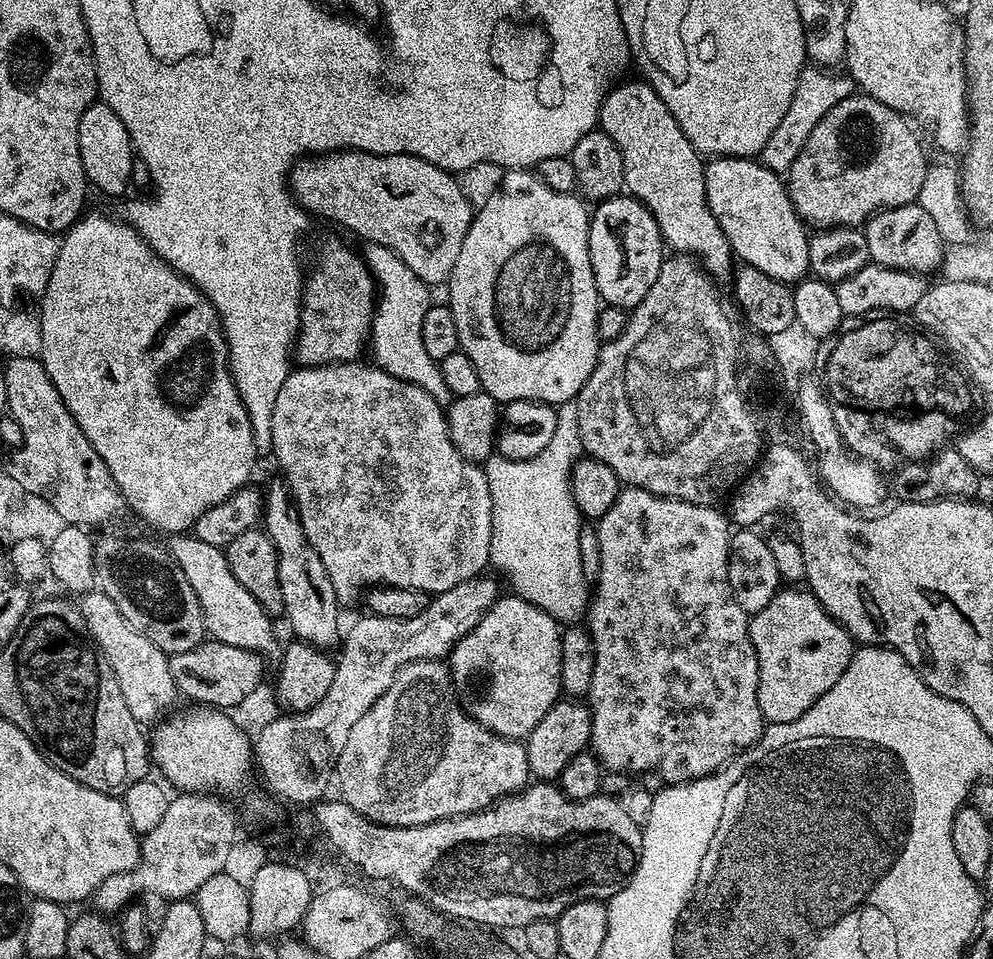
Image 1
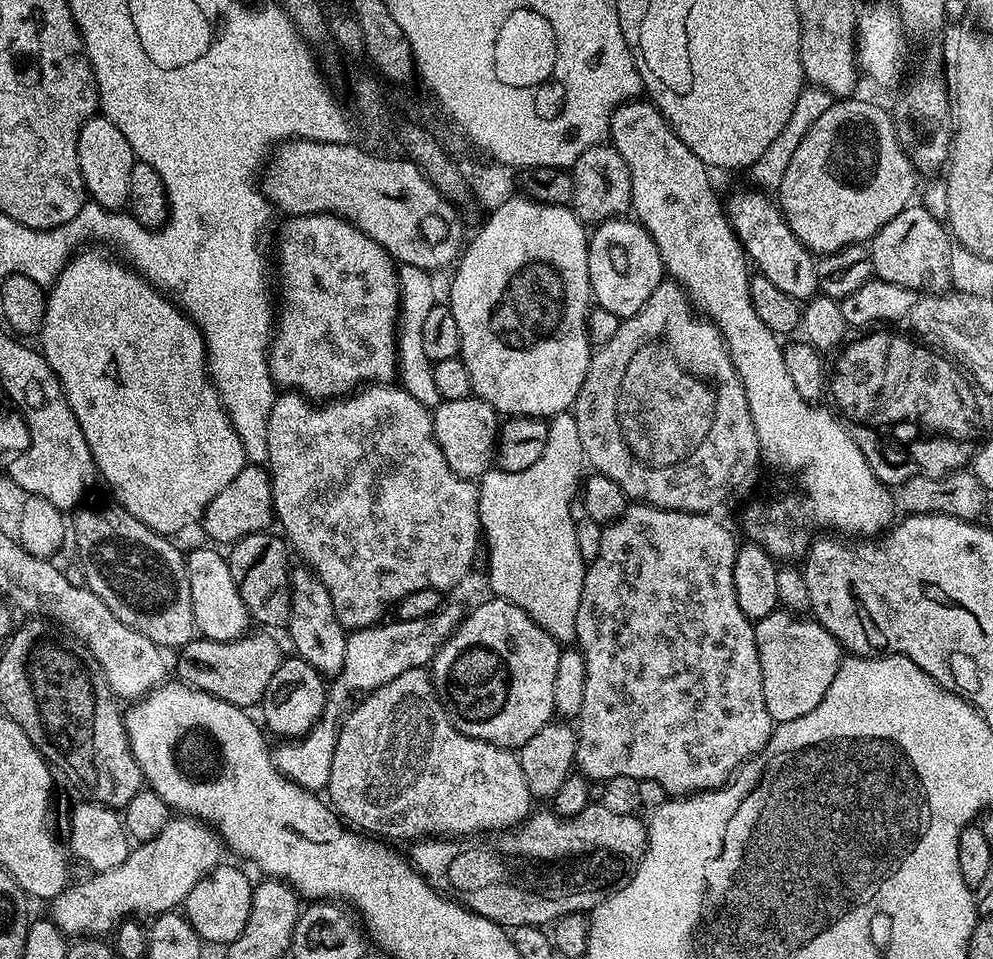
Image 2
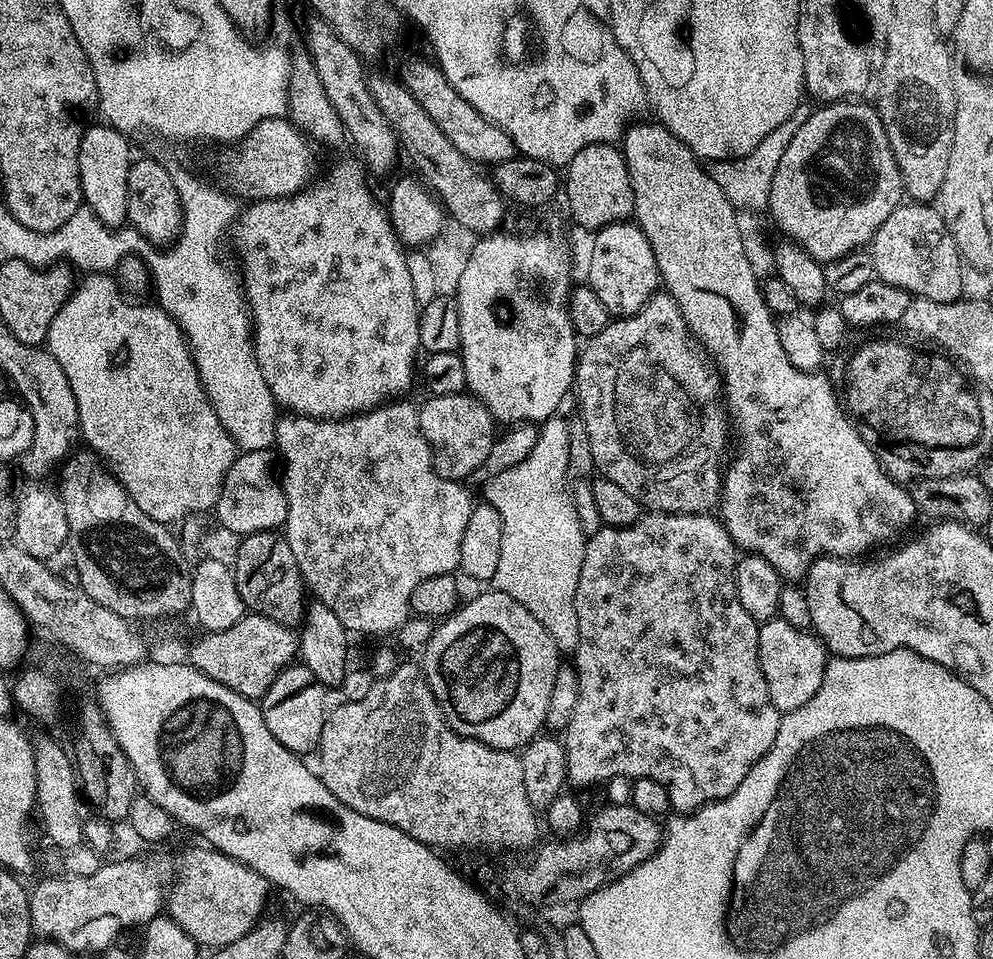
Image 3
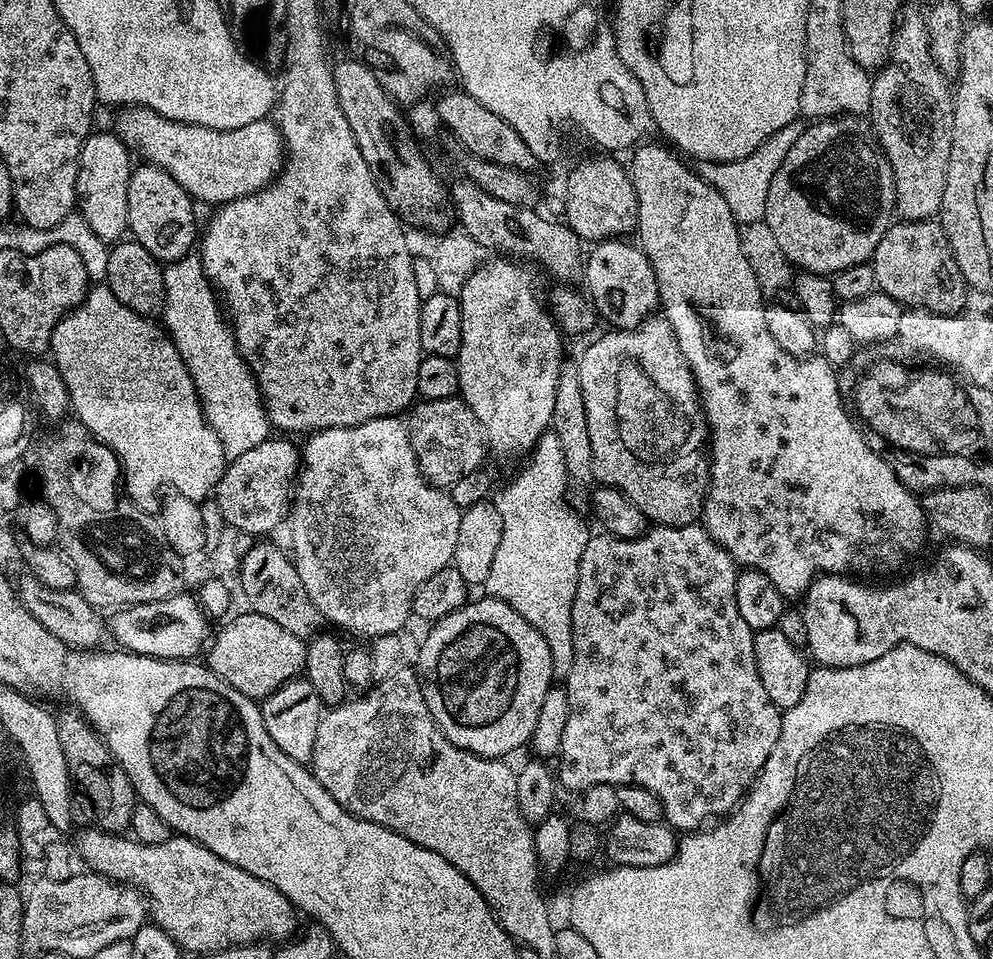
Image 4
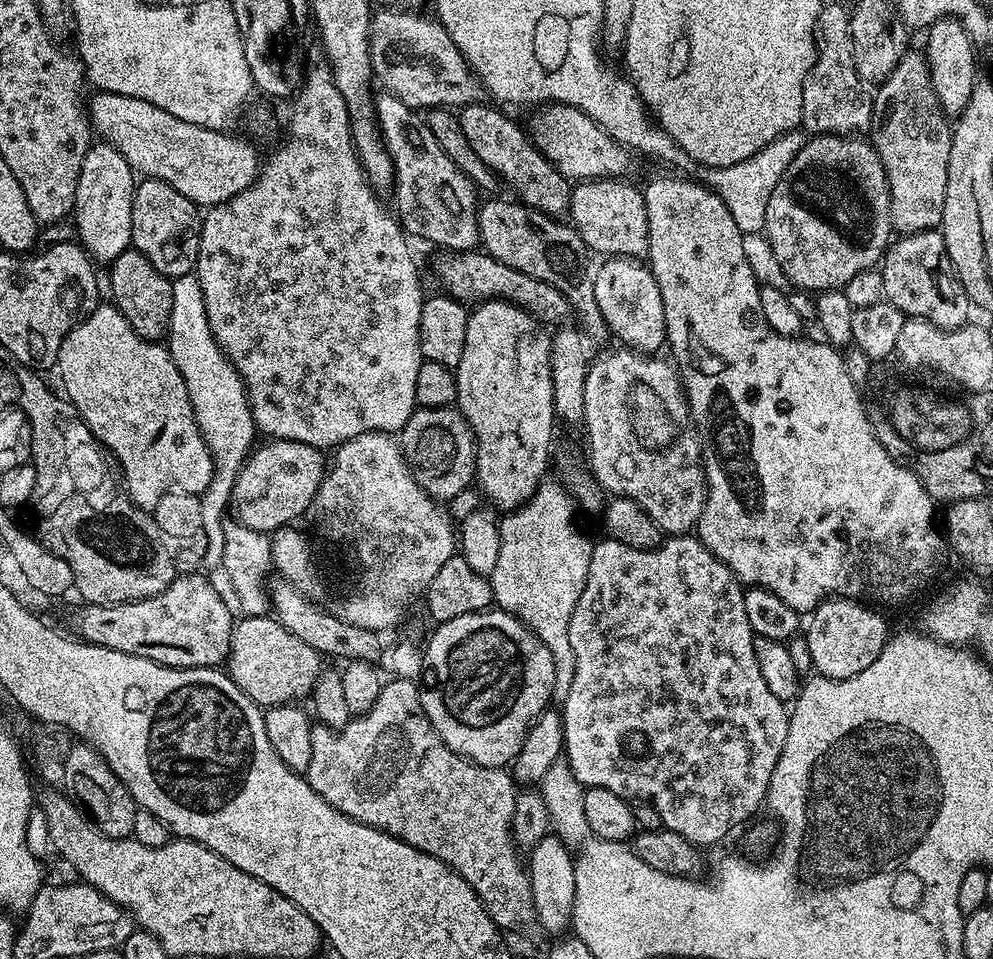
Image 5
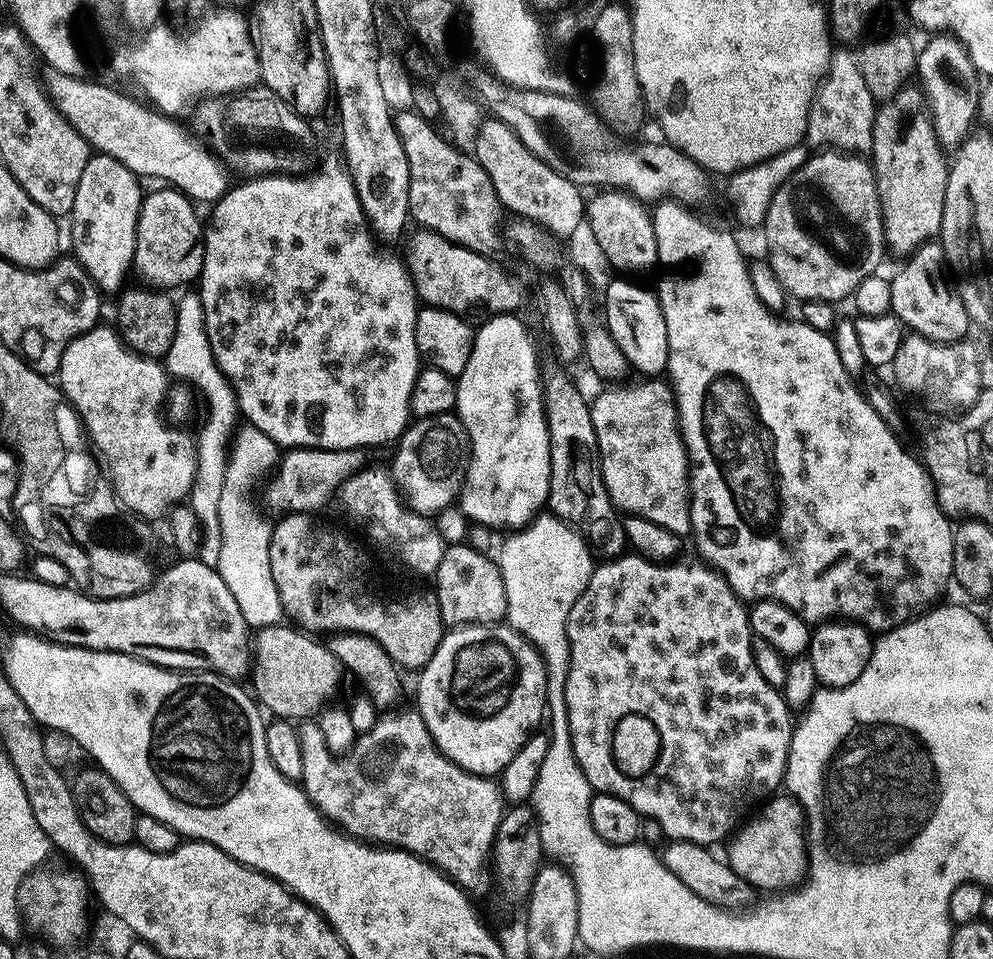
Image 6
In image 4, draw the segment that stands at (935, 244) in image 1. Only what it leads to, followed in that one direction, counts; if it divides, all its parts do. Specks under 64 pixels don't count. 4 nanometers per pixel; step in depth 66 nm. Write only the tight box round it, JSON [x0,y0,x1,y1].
[870,219,970,316]

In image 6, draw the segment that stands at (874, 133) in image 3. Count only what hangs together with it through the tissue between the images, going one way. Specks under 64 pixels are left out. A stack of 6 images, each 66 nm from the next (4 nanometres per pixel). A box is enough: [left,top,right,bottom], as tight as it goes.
[762,150,886,302]

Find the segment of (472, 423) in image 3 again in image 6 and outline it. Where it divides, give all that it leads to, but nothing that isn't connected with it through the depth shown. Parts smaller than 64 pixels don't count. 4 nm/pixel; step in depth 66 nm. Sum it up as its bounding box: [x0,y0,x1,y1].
[390,412,468,518]

